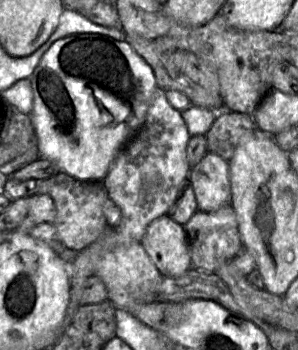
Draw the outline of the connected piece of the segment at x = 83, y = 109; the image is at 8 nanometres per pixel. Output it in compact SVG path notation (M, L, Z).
M79 33L56 40L44 53L30 76L33 91L32 123L35 129L40 158L54 163L60 172L82 181L103 181L121 148L143 126L151 100L158 88L151 66L126 41L97 33Z

